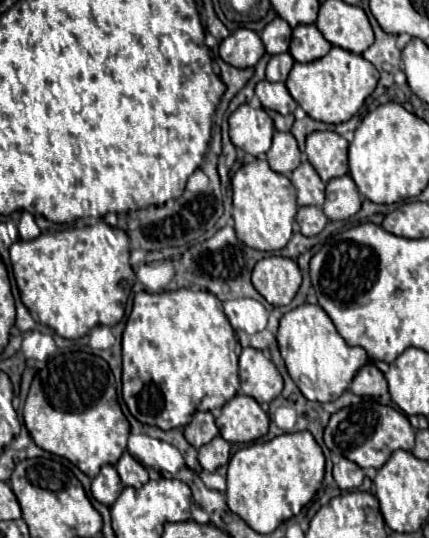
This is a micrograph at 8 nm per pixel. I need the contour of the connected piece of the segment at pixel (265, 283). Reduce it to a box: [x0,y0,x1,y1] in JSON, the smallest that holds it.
[253,256,301,306]

